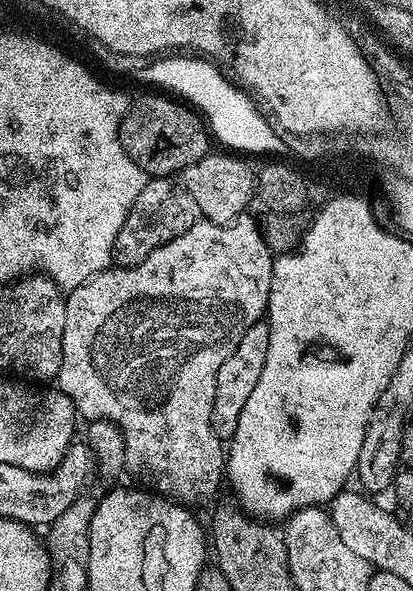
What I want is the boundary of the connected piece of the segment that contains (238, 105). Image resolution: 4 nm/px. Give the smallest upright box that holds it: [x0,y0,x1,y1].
[136,55,287,154]

